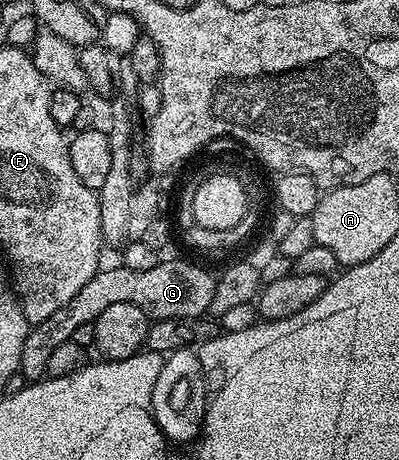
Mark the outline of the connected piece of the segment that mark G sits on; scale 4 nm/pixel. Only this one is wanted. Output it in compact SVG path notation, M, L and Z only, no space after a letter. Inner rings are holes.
M161 260L154 268L135 270L123 264L117 264L107 270L101 268L88 283L82 287L82 292L70 300L50 320L35 323L29 329L26 340L22 344L22 360L19 371L28 380L40 380L48 373L50 356L61 346L71 342L74 331L81 324L96 322L110 304L138 304L149 319L158 318L199 318L207 315L214 297L216 278L208 270L200 266L191 266L188 262L168 262Z

